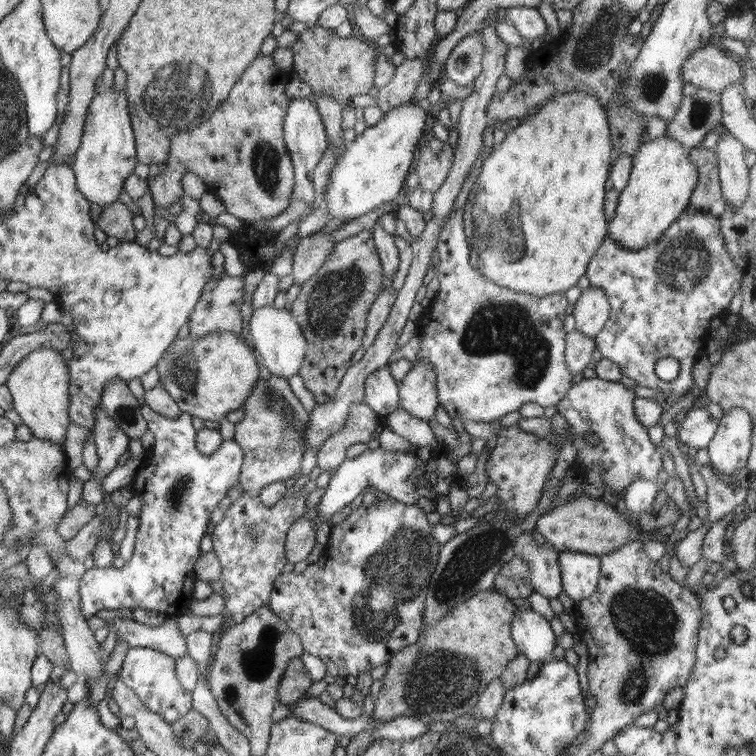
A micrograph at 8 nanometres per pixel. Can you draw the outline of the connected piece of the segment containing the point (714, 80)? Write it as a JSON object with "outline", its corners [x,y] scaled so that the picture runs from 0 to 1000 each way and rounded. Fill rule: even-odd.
{"outline":[[[931,60],[922,67],[918,67],[909,77],[906,86],[902,86],[901,97],[905,108],[918,111],[921,115],[929,115],[940,120],[952,123],[966,112],[979,110],[983,114],[981,89],[976,75],[962,74],[950,61]]]}

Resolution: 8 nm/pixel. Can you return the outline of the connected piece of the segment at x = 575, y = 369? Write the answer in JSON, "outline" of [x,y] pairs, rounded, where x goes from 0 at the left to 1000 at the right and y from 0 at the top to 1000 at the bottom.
{"outline":[[[765,437],[749,440],[747,446],[747,479],[753,495],[770,493],[784,475],[787,450],[772,444]]]}

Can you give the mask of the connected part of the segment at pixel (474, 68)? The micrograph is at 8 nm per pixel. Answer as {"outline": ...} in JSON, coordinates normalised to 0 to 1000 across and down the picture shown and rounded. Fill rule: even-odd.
{"outline":[[[622,44],[610,50],[591,74],[586,95],[606,114],[626,114],[628,103],[636,97],[636,77],[640,60],[636,44]]]}

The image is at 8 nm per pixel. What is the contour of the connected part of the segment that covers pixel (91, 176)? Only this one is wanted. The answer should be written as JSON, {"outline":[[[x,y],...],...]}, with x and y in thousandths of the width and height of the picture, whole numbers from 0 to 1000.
{"outline":[[[148,112],[142,118],[131,116],[114,152],[108,183],[103,198],[97,206],[97,226],[102,250],[116,267],[135,272],[156,266],[164,239],[180,222],[181,198],[179,180],[169,148],[169,132],[165,120],[155,120]]]}

